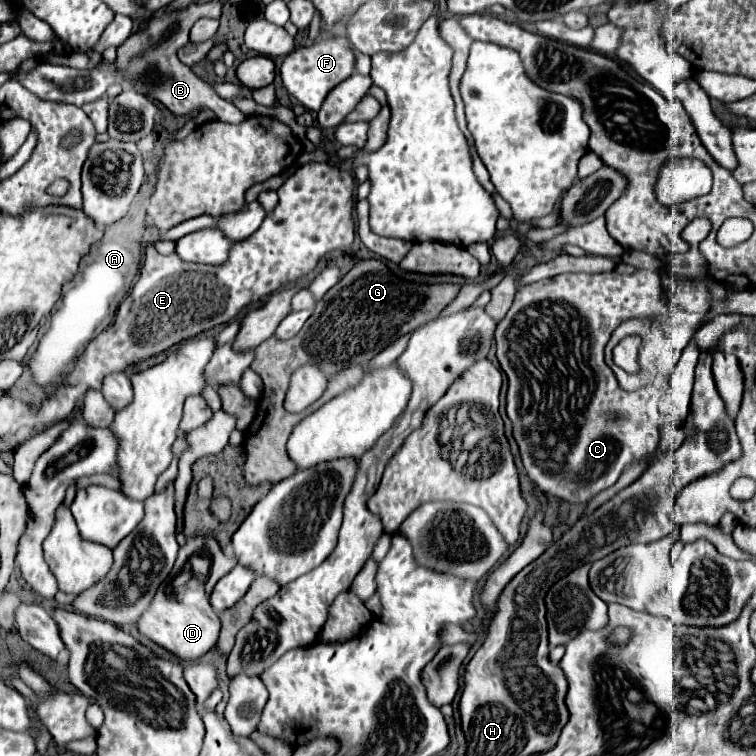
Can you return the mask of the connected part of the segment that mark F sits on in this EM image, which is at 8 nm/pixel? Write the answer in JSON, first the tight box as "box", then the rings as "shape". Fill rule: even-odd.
{"box":[280,40,354,112],"shape":[[[318,40],[310,48],[294,50],[290,56],[284,58],[284,64],[280,68],[280,76],[284,82],[284,88],[290,96],[294,96],[304,108],[318,112],[322,100],[326,94],[340,84],[344,78],[348,78],[354,72],[354,50],[350,48],[348,40]]]}

